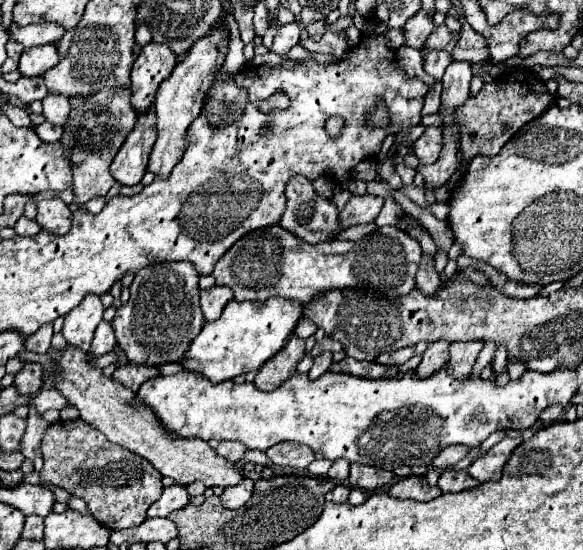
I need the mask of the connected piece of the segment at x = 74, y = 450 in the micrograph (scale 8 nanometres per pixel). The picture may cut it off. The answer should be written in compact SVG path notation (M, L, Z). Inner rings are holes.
M84 420L50 424L42 438L44 466L40 478L44 484L54 484L82 498L94 518L110 530L132 528L146 520L146 510L160 498L162 476L148 460L112 444L102 432Z

